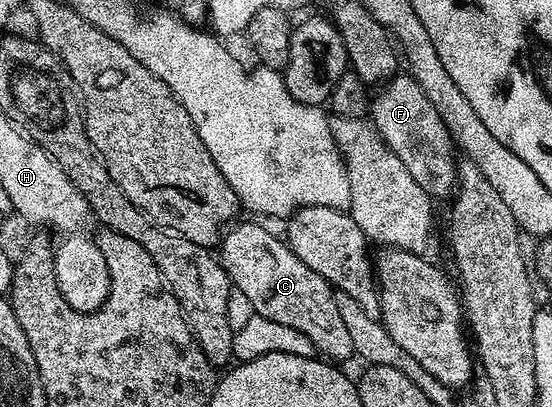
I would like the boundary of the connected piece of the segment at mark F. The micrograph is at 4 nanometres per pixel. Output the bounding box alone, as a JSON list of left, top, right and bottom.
[370,75,457,198]

